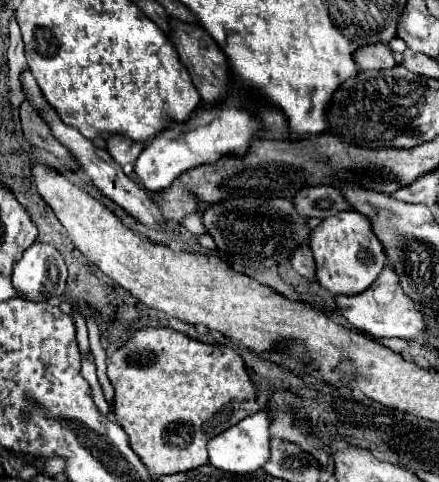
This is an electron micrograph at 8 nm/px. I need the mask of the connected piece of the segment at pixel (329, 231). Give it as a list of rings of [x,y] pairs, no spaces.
[[[356,211],[338,213],[322,221],[310,233],[310,249],[316,261],[316,279],[334,295],[356,295],[368,289],[386,265],[382,243],[376,239],[370,221]]]

